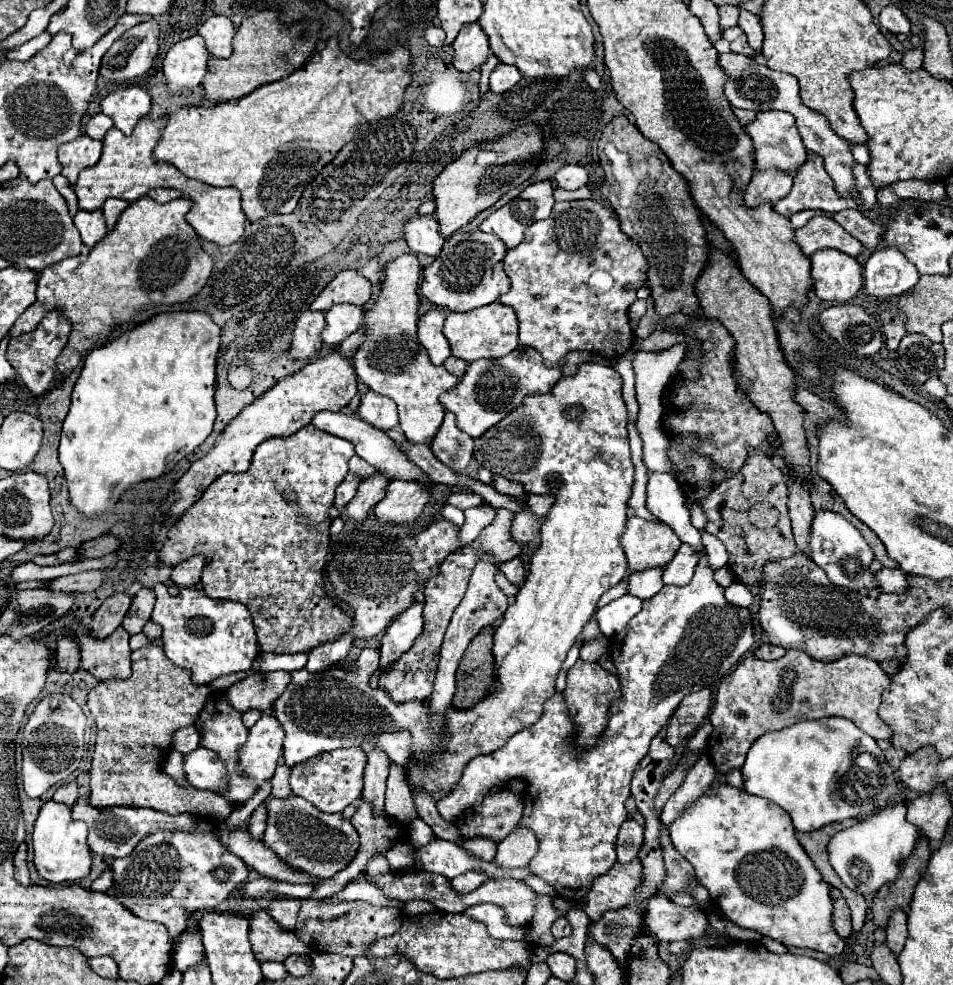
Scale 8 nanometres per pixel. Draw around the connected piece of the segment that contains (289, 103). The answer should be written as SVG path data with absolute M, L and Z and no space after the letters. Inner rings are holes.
M331 38L325 48L315 54L303 68L277 82L265 84L237 102L223 102L213 108L179 108L167 114L153 158L173 164L187 178L201 180L211 186L233 186L241 192L243 212L247 220L259 220L271 214L289 214L295 210L303 188L329 164L343 144L351 142L361 124L375 118L393 116L403 104L403 92L411 82L405 72L409 52L403 46L391 44L391 50L377 60L355 62L343 56L337 40ZM291 144L295 154L291 154Z

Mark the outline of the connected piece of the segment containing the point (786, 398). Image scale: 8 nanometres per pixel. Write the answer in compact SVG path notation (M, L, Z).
M711 248L709 264L695 284L695 294L699 298L703 314L707 318L719 320L735 340L735 374L739 376L739 386L747 392L747 396L755 402L759 410L771 416L779 438L775 454L787 460L785 464L791 464L789 468L797 474L799 480L807 482L809 452L803 428L805 410L797 402L793 402L793 372L785 364L767 296L755 290L741 274L741 268L735 258L719 248Z

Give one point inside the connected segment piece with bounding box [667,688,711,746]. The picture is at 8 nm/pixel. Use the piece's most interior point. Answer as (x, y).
(692, 712)

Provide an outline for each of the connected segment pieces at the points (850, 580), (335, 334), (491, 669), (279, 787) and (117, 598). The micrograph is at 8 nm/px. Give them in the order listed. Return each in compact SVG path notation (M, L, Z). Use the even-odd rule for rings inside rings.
M815 510L811 522L811 560L825 570L829 580L847 590L859 592L863 588L875 588L877 580L867 568L873 562L873 550L861 536L861 532L833 510Z
M351 304L333 306L325 314L327 328L321 332L323 342L329 346L341 344L347 336L351 336L357 328L361 328L363 316L365 316L365 310L361 306L351 306Z
M483 628L475 640L467 646L463 660L457 668L457 690L453 706L457 710L469 710L479 700L495 692L495 658L493 658L493 628Z
M285 764L277 766L277 772L271 778L271 784L273 784L271 796L275 796L275 798L287 798L287 796L293 794L291 788L289 788L289 772L291 772L291 768L287 768Z
M117 592L111 598L107 598L91 620L91 632L95 636L109 636L115 628L121 626L123 616L127 614L131 602L133 596L127 592Z

